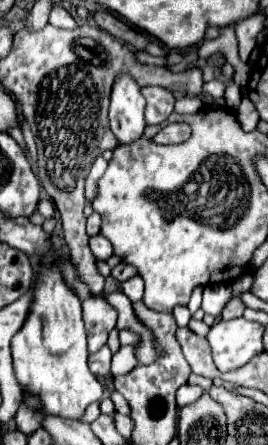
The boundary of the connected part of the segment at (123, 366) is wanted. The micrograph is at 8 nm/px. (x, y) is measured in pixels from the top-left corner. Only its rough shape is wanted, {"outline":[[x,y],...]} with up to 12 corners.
{"outline":[[134,346],[112,356],[110,374],[126,374],[138,364]]}

